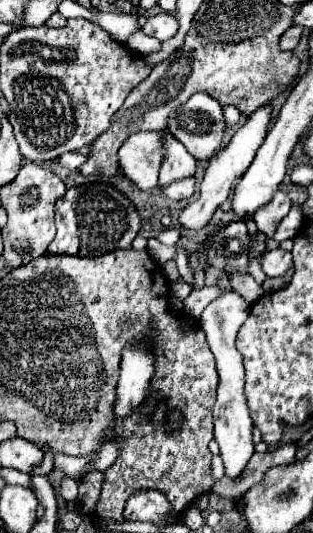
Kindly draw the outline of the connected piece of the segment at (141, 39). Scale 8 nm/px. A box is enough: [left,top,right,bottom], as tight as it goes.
[127,16,161,54]

